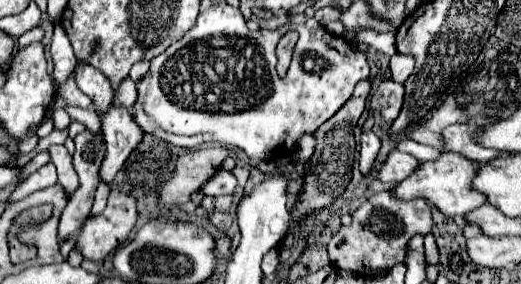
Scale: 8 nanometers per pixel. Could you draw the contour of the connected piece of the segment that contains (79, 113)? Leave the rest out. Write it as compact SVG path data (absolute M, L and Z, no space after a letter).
M66 107L65 110L73 120L83 122L87 128L91 128L91 130L95 130L95 132L101 130L101 122L99 122L99 118L97 118L97 114L95 114L93 110L85 110L75 107Z

